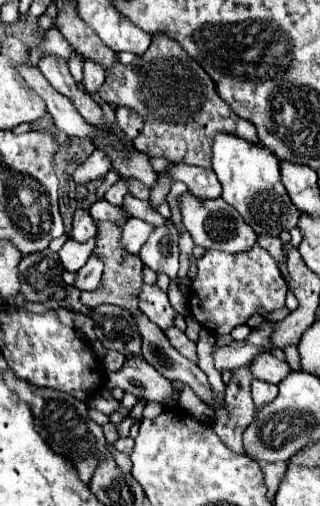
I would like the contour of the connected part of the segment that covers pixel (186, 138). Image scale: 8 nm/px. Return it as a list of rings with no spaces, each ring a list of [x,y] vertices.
[[[153,34],[151,46],[143,56],[137,56],[137,60],[129,66],[117,64],[107,74],[105,84],[99,88],[99,98],[113,104],[113,106],[127,106],[135,112],[139,112],[145,118],[145,126],[141,134],[133,140],[135,150],[147,154],[147,156],[161,156],[167,158],[171,164],[191,164],[201,168],[211,168],[211,142],[217,132],[229,132],[241,138],[249,138],[251,142],[259,142],[255,134],[255,126],[243,118],[239,118],[227,102],[223,102],[215,90],[213,80],[209,74],[187,56],[187,52],[175,42],[175,38],[167,38],[167,34]]]

